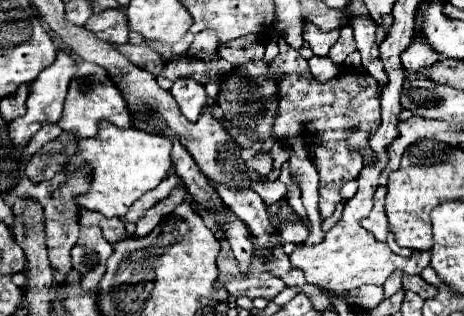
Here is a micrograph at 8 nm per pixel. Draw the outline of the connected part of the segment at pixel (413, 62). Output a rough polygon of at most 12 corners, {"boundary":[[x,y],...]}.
{"boundary":[[419,36],[403,50],[401,64],[409,74],[439,60]]}

